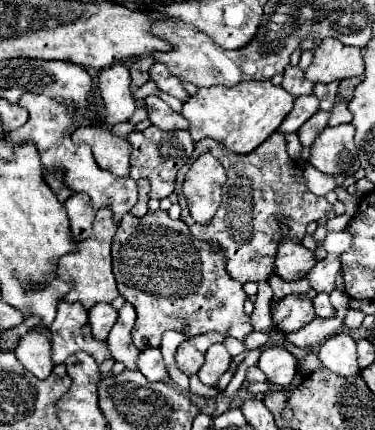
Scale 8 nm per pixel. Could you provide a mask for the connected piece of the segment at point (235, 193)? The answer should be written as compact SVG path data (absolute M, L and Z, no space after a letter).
M275 131L265 143L261 143L253 153L249 153L249 155L239 155L239 157L235 157L233 159L233 151L229 151L225 145L221 145L221 143L217 143L217 141L213 141L213 139L203 139L203 141L199 141L197 143L197 147L195 147L195 151L193 151L193 157L191 157L191 161L195 159L195 157L199 157L203 151L209 151L209 153L213 153L215 157L221 157L221 163L227 167L227 183L225 183L225 197L223 197L223 205L221 205L221 209L215 213L215 217L213 217L213 221L209 223L209 225L199 225L199 223L195 223L193 221L193 217L189 215L189 209L187 209L187 201L185 201L185 197L181 195L183 193L183 187L181 187L181 175L179 175L179 181L177 181L177 189L175 189L175 193L179 195L179 205L181 205L181 219L189 225L189 229L191 229L191 233L193 233L193 237L197 237L197 239L205 239L205 241L215 241L215 243L219 243L223 249L225 249L225 255L227 255L227 271L229 271L229 275L233 277L233 279L237 279L239 283L247 283L247 281L267 281L267 277L273 273L273 263L275 263L275 253L277 253L277 245L279 245L279 241L281 241L281 223L287 223L287 227L291 229L291 233L293 233L293 237L297 237L299 239L299 235L295 235L295 233L303 233L305 235L305 227L311 223L311 221L319 221L319 219L323 219L329 211L333 211L333 205L331 203L327 203L327 199L325 197L317 197L317 195L313 195L309 189L307 189L307 183L305 183L305 177L303 177L303 169L287 155L287 151L285 151L285 135L281 133L281 131Z

